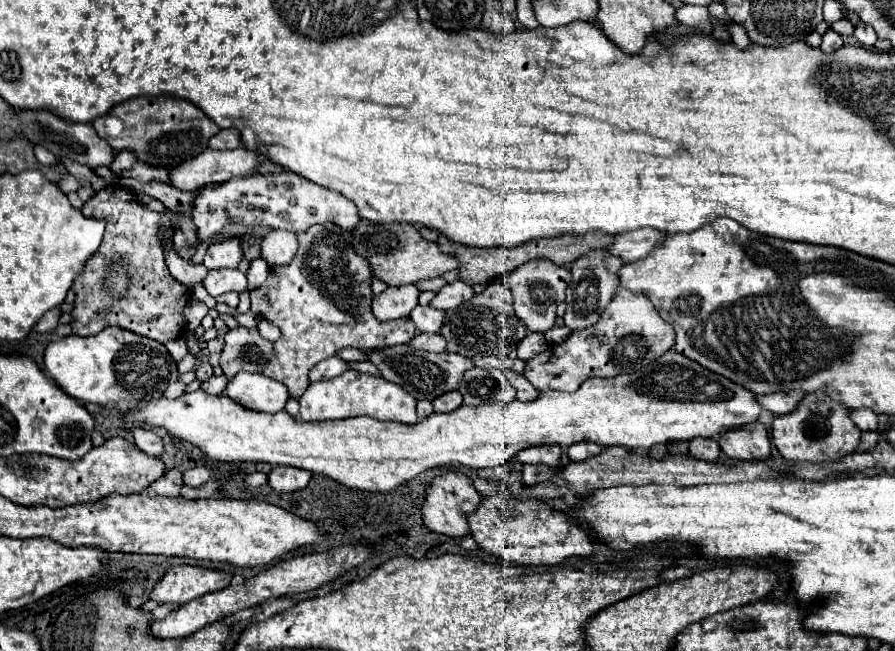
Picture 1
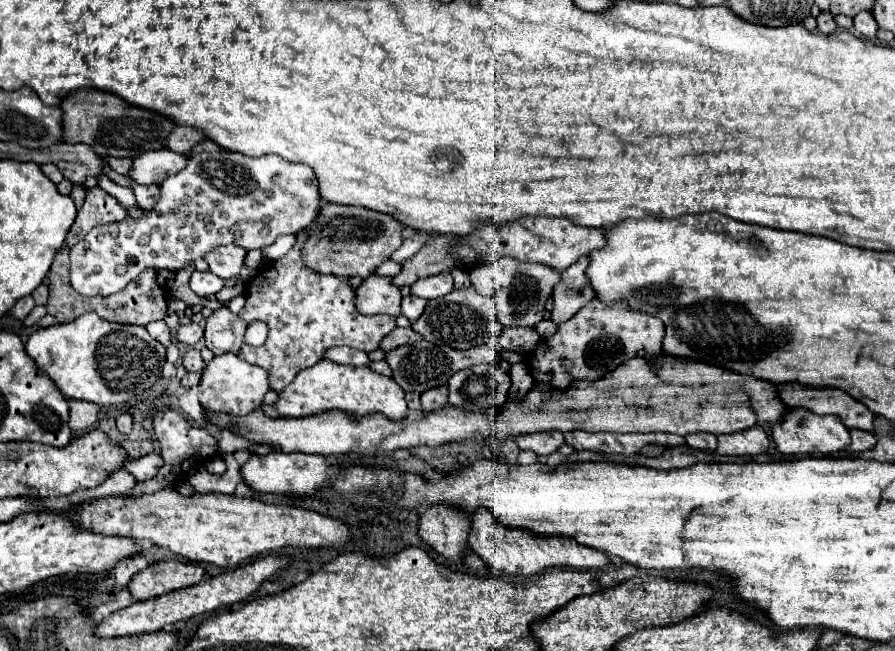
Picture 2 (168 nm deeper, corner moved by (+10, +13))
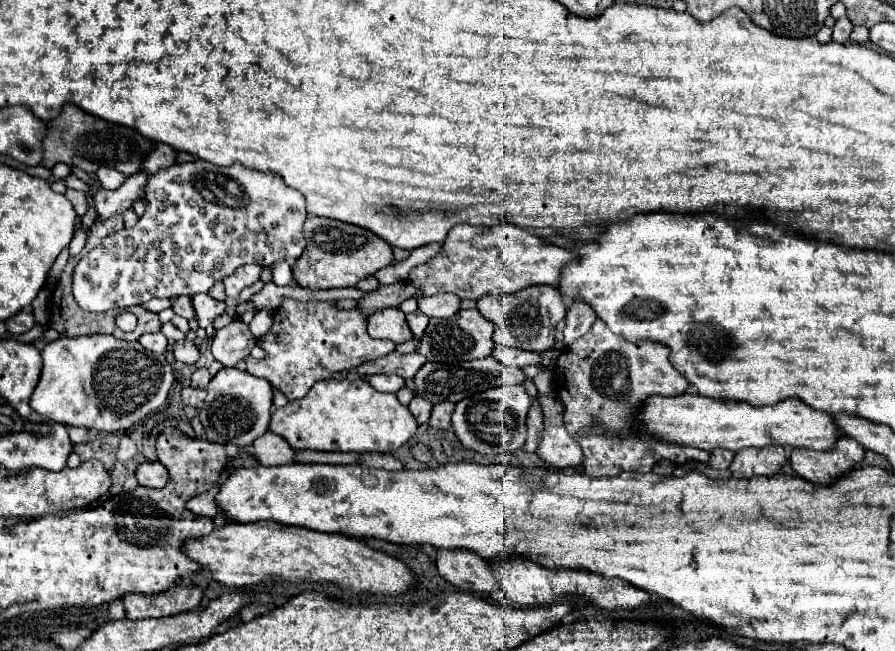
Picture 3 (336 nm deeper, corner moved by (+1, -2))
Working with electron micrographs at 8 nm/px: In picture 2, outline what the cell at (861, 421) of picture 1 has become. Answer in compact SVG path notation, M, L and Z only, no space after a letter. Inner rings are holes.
M789 382L783 386L779 384L777 394L779 400L789 408L801 406L817 414L835 414L847 428L873 430L873 412L837 388L813 388L807 384Z

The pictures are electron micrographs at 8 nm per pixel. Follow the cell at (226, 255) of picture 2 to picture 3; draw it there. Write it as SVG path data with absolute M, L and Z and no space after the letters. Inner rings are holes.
M242 265L242 267L238 267L230 277L224 279L226 297L236 299L242 289L254 285L260 279L260 273L262 273L260 265Z

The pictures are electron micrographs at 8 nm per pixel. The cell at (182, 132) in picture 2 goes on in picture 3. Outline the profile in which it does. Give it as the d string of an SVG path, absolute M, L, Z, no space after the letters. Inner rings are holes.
M154 143L154 151L150 151L150 155L146 155L146 163L142 163L142 171L152 175L164 167L170 167L172 163L174 163L174 149L164 143Z

